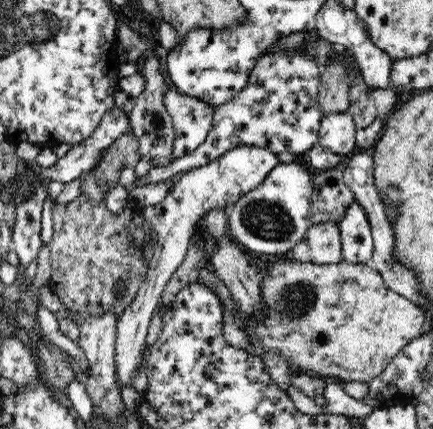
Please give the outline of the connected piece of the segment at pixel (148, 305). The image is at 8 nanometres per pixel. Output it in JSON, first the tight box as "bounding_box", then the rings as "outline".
{"bounding_box":[114,145,279,388],"outline":[[[241,145],[228,150],[215,161],[193,168],[179,178],[172,192],[155,207],[141,207],[140,220],[151,223],[159,234],[154,253],[150,258],[149,270],[145,282],[141,284],[132,306],[125,310],[116,322],[116,339],[114,342],[114,367],[116,379],[121,388],[133,386],[140,364],[141,351],[145,346],[147,328],[151,324],[154,310],[162,300],[161,294],[181,262],[185,260],[193,240],[195,226],[204,218],[206,210],[211,208],[231,208],[231,204],[249,190],[253,190],[266,178],[267,174],[279,164],[278,156],[270,150]]]}

